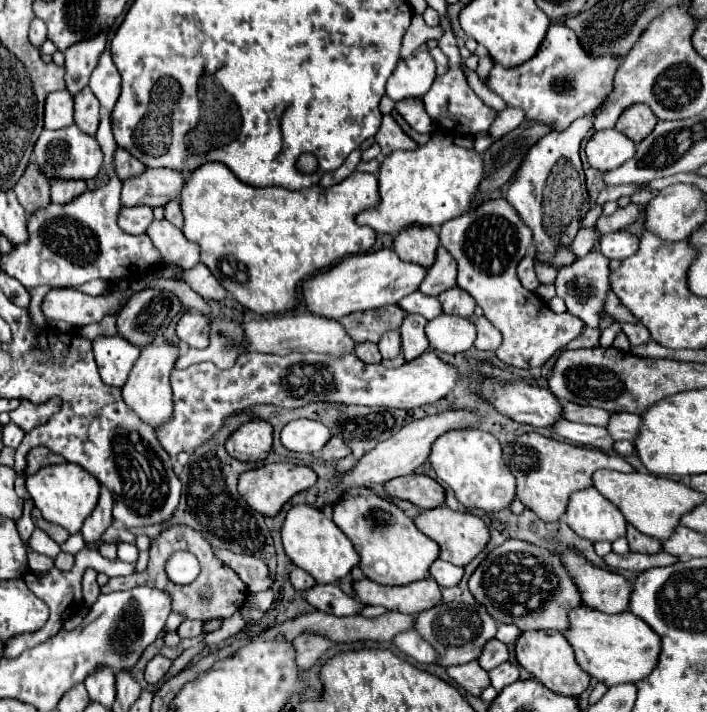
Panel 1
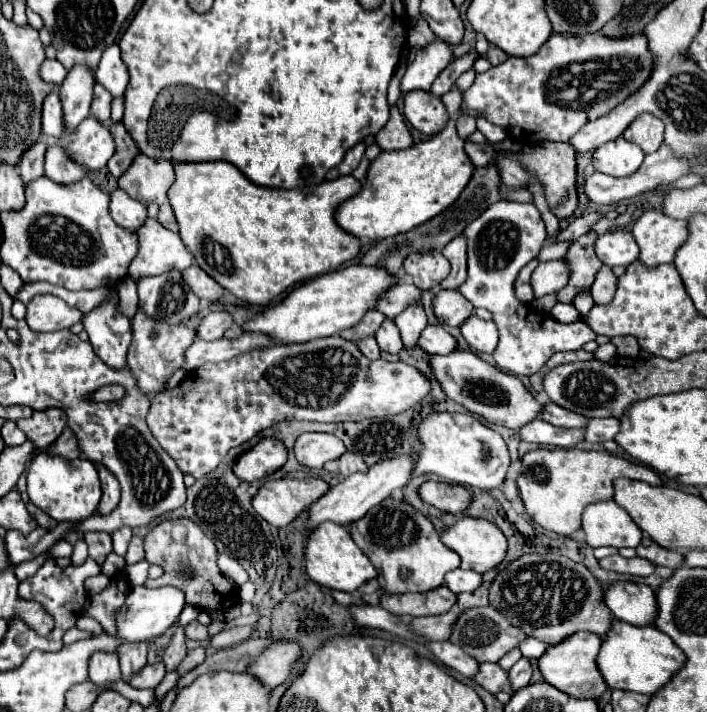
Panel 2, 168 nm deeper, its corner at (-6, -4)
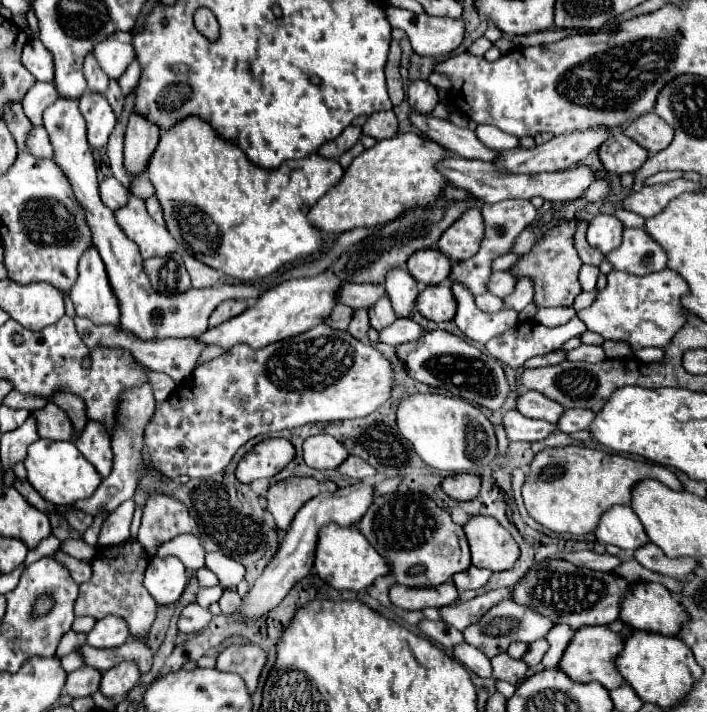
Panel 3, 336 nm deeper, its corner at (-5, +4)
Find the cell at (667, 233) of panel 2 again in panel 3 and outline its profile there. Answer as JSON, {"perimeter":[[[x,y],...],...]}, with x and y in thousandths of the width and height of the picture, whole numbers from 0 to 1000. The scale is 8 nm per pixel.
{"perimeter":[[[883,320],[880,346],[857,360],[871,379],[888,385],[922,385],[942,376],[942,354],[914,320]]]}

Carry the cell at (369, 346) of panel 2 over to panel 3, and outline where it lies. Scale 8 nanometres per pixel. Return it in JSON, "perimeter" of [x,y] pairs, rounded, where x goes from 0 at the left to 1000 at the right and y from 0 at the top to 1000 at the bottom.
{"perimeter":[[[509,433],[509,435],[504,435],[501,444],[498,444],[498,452],[495,452],[495,458],[492,458],[492,466],[495,466],[501,475],[512,478],[512,480],[523,480],[523,478],[521,478],[521,463],[523,463],[521,438],[518,438],[515,433]]]}

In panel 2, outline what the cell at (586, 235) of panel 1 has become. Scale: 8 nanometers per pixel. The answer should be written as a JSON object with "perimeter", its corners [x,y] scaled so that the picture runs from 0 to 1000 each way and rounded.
{"perimeter":[[[782,365],[782,368],[762,368],[751,388],[751,404],[757,419],[782,413],[799,402],[805,390],[802,374],[796,365]]]}

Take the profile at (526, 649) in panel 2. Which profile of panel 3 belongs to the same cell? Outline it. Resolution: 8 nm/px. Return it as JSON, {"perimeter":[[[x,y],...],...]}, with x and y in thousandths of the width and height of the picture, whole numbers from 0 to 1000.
{"perimeter":[[[784,879],[784,882],[769,893],[769,896],[775,899],[775,904],[778,904],[775,919],[769,919],[769,927],[767,927],[767,933],[769,933],[772,938],[786,938],[786,935],[789,935],[789,927],[792,927],[798,910],[803,907],[809,890],[812,890],[812,885],[803,882],[803,879]]]}

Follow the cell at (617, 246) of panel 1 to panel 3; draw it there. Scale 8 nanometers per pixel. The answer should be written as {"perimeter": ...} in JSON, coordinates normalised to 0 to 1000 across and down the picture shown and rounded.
{"perimeter":[[[849,301],[843,303],[829,326],[832,343],[843,351],[849,351],[854,360],[863,357],[866,351],[871,351],[871,346],[877,346],[880,340],[880,312],[871,303],[863,301]]]}

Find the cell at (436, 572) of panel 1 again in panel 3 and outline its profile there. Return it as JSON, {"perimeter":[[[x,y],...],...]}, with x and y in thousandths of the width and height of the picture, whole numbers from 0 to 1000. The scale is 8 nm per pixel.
{"perimeter":[[[665,795],[662,801],[651,803],[651,806],[642,806],[642,820],[648,829],[670,829],[670,826],[682,826],[690,812],[696,809],[693,801],[682,801],[682,798],[673,798],[673,795]]]}

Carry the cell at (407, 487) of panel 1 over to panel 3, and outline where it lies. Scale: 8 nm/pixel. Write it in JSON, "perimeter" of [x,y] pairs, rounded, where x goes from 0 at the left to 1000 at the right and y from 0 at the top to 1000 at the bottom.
{"perimeter":[[[642,666],[642,669],[625,671],[622,685],[636,699],[659,705],[659,702],[670,702],[673,694],[679,691],[679,671],[670,666]]]}

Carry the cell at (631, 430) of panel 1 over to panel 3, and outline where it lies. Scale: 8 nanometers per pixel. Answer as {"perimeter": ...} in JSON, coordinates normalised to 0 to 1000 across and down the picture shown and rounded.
{"perimeter":[[[801,576],[792,587],[792,604],[806,610],[806,607],[818,607],[818,604],[829,604],[837,596],[837,587],[843,587],[843,579],[837,576]]]}

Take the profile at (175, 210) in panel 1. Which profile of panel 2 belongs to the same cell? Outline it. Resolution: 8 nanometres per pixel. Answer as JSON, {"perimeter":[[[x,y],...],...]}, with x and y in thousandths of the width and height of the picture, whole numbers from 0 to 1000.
{"perimeter":[[[233,284],[233,287],[228,287],[225,289],[225,301],[222,301],[222,309],[236,320],[236,323],[242,323],[242,326],[250,326],[250,309],[245,306],[245,295],[242,295],[242,289]]]}

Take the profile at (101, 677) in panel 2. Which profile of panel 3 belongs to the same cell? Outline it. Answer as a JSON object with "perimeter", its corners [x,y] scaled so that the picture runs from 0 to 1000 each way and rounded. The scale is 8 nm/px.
{"perimeter":[[[153,865],[147,871],[139,871],[136,879],[124,888],[124,907],[136,913],[156,913],[173,907],[178,896],[181,896],[181,879],[170,868]]]}

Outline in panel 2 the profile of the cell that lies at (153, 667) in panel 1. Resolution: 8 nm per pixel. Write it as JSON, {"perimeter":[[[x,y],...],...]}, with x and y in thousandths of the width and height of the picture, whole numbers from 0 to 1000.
{"perimeter":[[[231,930],[208,933],[202,941],[197,941],[194,947],[185,949],[182,963],[188,963],[188,966],[219,966],[231,955],[231,949],[233,949]]]}

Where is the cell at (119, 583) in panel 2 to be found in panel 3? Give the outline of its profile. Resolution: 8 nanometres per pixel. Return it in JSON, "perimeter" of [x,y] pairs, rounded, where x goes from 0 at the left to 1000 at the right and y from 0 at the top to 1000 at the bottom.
{"perimeter":[[[181,758],[158,770],[144,770],[139,781],[130,787],[130,801],[133,801],[130,815],[122,820],[113,820],[113,837],[107,843],[105,862],[130,865],[136,871],[150,868],[153,862],[167,865],[181,876],[187,899],[192,902],[204,899],[204,893],[212,888],[212,879],[221,868],[221,854],[223,854],[218,840],[201,823],[209,784],[212,781],[207,778],[207,772],[198,767],[195,758]]]}

